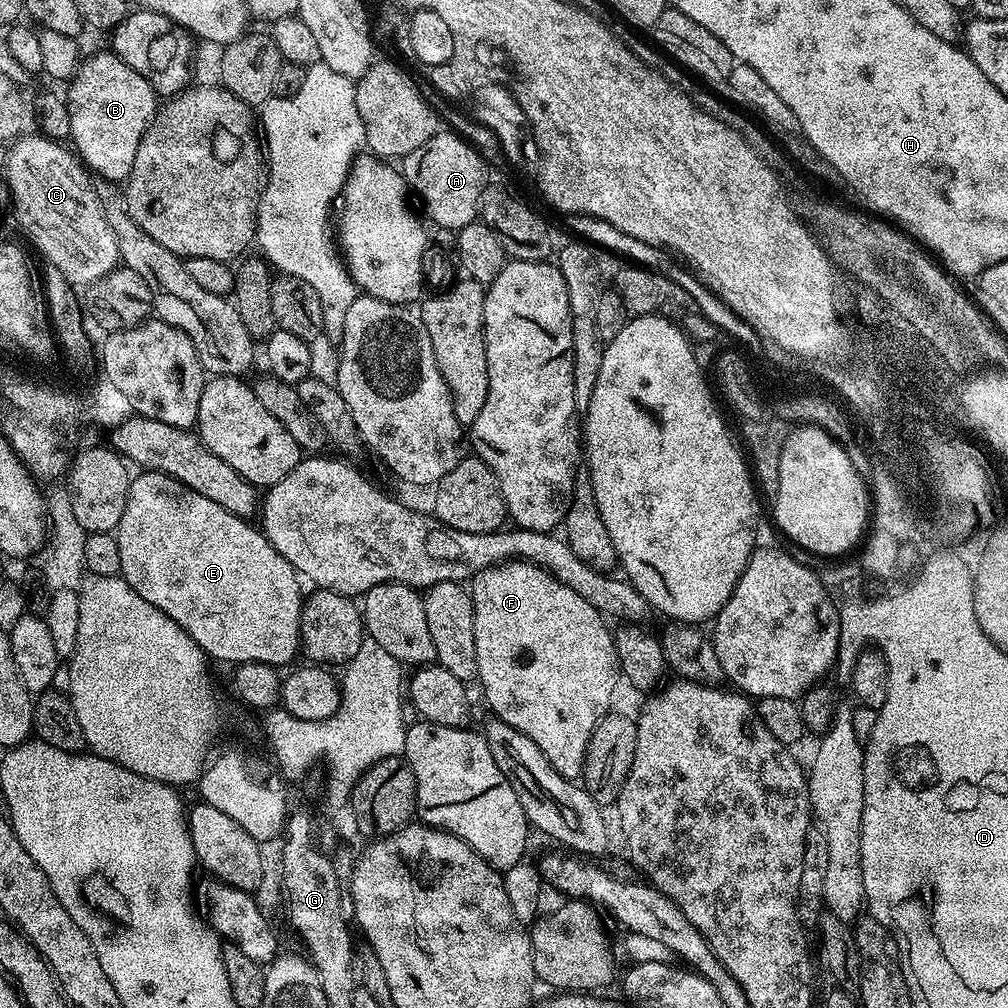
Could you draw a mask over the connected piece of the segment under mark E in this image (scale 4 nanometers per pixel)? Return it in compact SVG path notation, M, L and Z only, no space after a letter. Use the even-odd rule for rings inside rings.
M146 471L136 475L131 477L126 510L122 510L122 522L118 522L114 533L121 558L119 575L150 606L158 606L162 614L178 622L205 657L225 660L229 666L250 662L291 665L302 648L300 615L305 602L300 596L302 580L296 569L270 546L259 527L248 525L245 517L230 514L218 502L202 498L198 490L190 490L172 476Z

